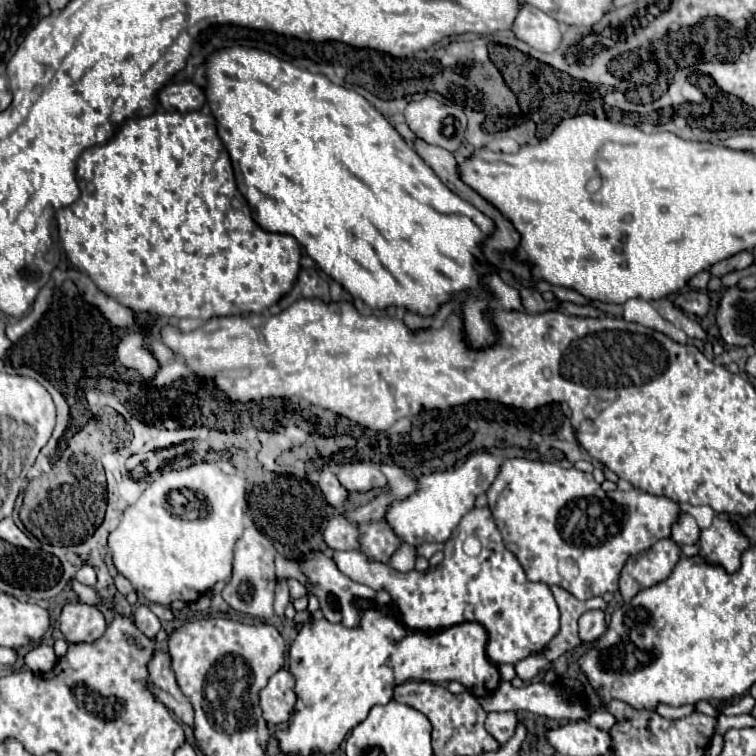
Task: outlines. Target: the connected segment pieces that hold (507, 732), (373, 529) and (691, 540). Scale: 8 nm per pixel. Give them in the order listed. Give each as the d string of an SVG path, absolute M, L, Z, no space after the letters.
M490 712L486 718L486 730L488 734L494 736L498 744L504 744L514 736L516 724L518 724L518 718L514 712Z
M386 518L368 524L356 524L356 528L358 528L358 544L360 544L358 550L366 554L366 558L372 562L388 564L394 552L404 544L402 538L396 536L392 526L386 522Z
M680 514L678 520L672 524L672 536L670 540L676 544L696 544L700 536L700 530L696 526L696 520L690 514Z

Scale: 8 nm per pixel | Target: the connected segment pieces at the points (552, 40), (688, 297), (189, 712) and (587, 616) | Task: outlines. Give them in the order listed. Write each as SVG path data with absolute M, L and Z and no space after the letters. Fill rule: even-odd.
M528 4L522 6L514 20L514 34L540 52L554 52L562 42L560 24L546 12Z
M690 292L676 298L676 304L696 316L706 316L710 312L710 296L706 292Z
M154 650L154 656L148 662L148 690L156 696L158 702L162 702L168 710L172 710L182 722L192 726L192 720L194 720L192 704L176 686L170 654L164 650Z
M588 610L578 620L580 626L580 638L582 642L594 642L598 636L606 632L606 618L604 610Z

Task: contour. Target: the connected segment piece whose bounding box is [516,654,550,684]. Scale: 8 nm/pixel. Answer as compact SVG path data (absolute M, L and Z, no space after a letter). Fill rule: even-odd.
M532 654L530 658L524 658L522 662L516 664L516 674L524 680L524 684L528 684L528 682L532 682L532 678L538 672L546 670L548 666L550 666L550 662L546 662L546 658L542 658L542 654Z

